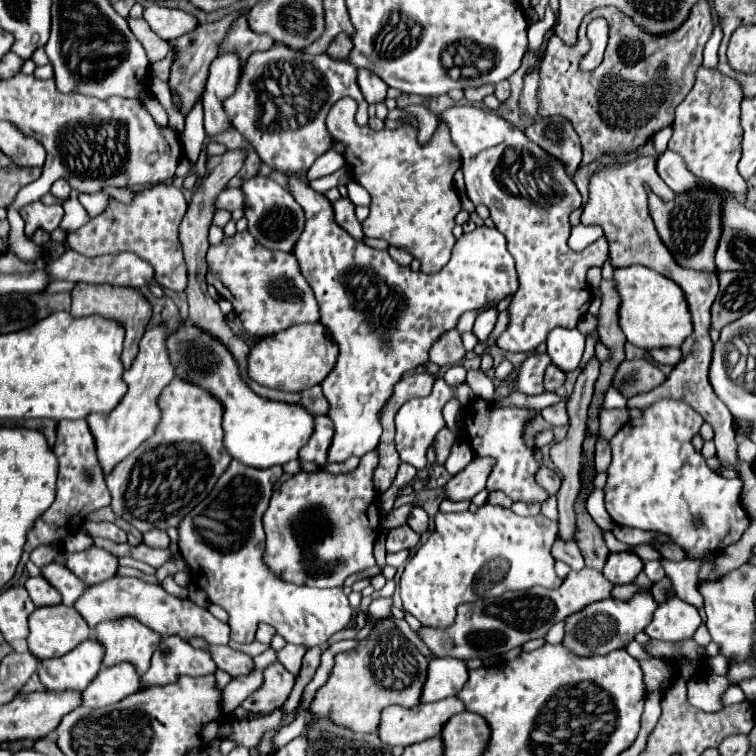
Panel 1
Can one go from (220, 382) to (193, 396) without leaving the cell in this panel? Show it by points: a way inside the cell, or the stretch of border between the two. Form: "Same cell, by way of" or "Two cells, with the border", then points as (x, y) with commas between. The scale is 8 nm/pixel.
Two cells, with the border (176, 377), (188, 380), (208, 390), (215, 398), (221, 401), (221, 404), (224, 406), (222, 421), (224, 432), (223, 444), (227, 452), (234, 459)

